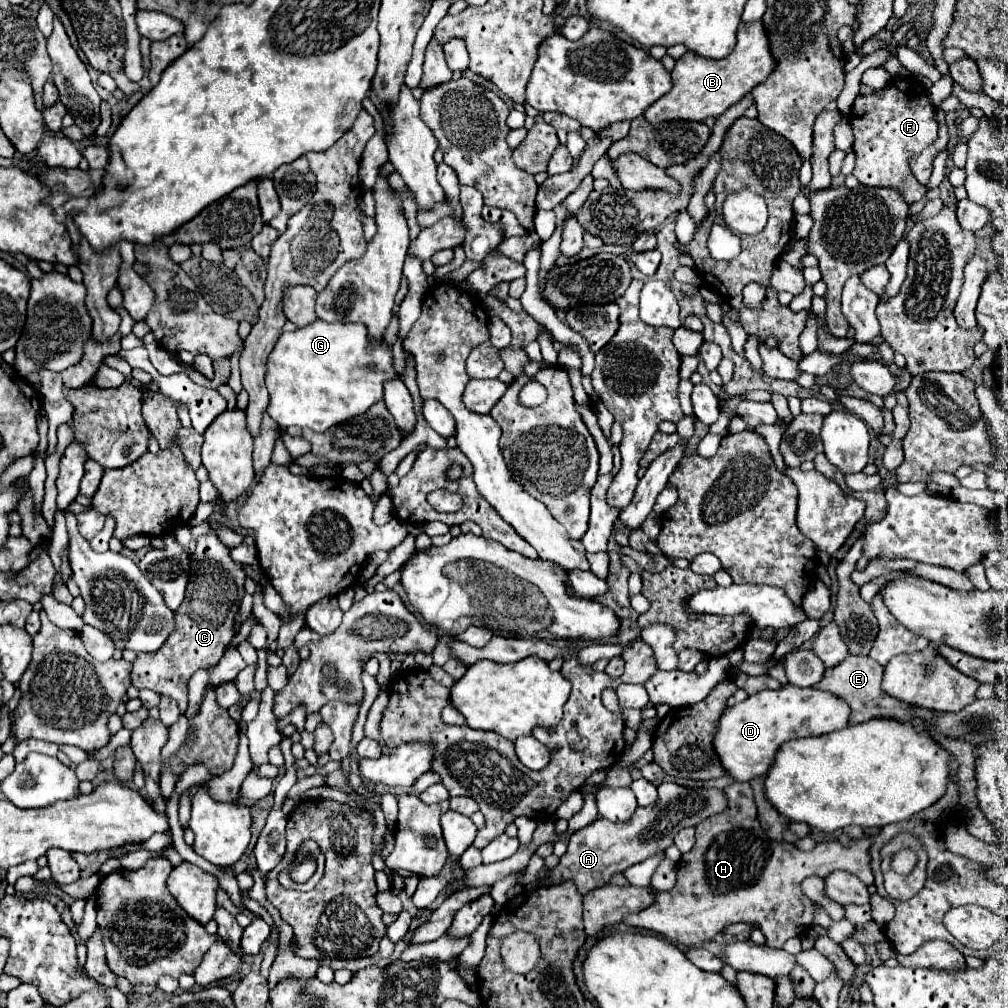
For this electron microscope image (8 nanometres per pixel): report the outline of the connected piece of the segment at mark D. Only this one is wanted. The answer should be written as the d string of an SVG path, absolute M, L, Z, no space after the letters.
M786 684L780 690L762 690L728 708L720 718L720 730L714 736L714 748L726 772L738 782L748 782L756 776L768 774L776 752L784 742L842 730L848 726L848 718L850 708L836 694L826 694L818 688Z

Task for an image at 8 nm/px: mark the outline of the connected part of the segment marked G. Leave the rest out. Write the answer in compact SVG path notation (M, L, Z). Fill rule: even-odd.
M314 320L310 322L310 326L304 326L304 328L298 328L294 332L284 332L280 338L278 338L278 344L276 348L272 350L272 354L268 356L268 372L266 372L266 388L270 392L270 406L268 406L268 414L282 426L282 428L288 428L288 426L300 426L300 428L310 428L314 432L326 432L330 426L336 426L340 422L346 422L362 412L366 412L372 404L380 402L382 400L382 384L384 380L394 380L398 376L396 368L394 368L394 356L392 356L392 346L386 346L384 340L376 342L374 348L370 348L370 338L368 338L368 330L366 326L362 326L360 322L324 322L324 320Z

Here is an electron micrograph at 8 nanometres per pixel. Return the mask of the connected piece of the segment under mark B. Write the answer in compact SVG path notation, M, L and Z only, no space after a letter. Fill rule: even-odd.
M756 20L750 24L742 22L738 26L738 42L730 56L722 60L710 60L688 50L682 58L678 58L672 70L672 76L674 76L672 90L664 94L660 100L656 100L652 106L648 106L644 116L650 124L660 124L666 120L704 122L708 116L718 118L732 104L736 104L740 98L752 92L754 86L764 82L768 74L774 70L774 66L776 66L776 60L770 52L770 42L762 20Z

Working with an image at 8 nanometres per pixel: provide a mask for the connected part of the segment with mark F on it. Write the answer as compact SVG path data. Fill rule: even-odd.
M910 76L892 80L872 96L858 96L850 112L850 124L856 136L856 166L852 174L858 182L864 186L896 188L902 192L902 198L906 198L908 206L922 200L926 196L926 188L910 174L908 160L920 154L938 136L938 124L934 122L930 102L926 102L924 86Z

